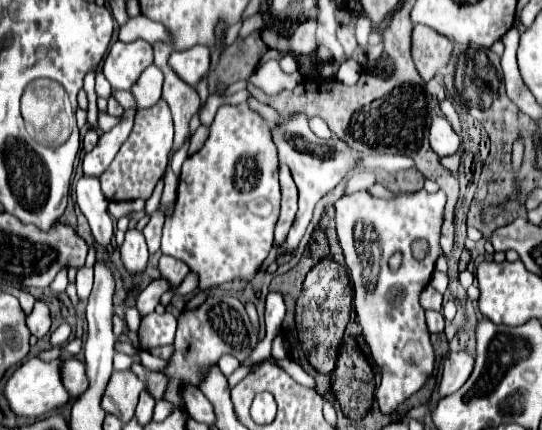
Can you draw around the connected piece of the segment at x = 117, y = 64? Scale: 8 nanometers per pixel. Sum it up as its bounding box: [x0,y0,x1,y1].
[103,39,153,91]

